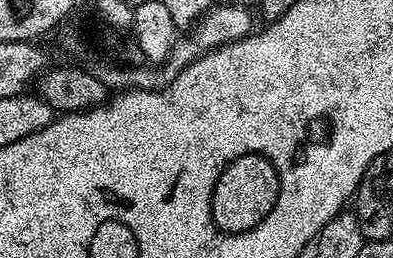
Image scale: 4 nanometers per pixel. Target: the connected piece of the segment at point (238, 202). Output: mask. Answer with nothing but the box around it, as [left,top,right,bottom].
[212,155,280,232]

